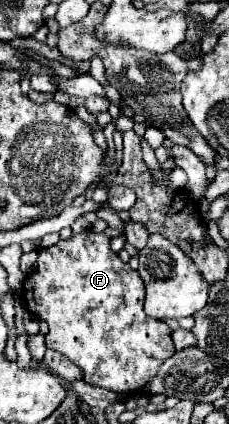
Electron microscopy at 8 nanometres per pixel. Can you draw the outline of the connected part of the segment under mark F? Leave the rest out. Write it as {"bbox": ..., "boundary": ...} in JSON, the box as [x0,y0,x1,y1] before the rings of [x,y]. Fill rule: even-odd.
{"bbox":[23,230,175,392],"boundary":[[[85,230],[55,246],[41,248],[33,274],[25,278],[23,302],[27,310],[49,324],[45,346],[67,356],[83,370],[83,380],[113,392],[139,392],[157,374],[161,364],[175,354],[171,330],[163,320],[151,318],[143,310],[145,286],[141,276],[129,268],[109,246],[109,238],[101,232]]]}

